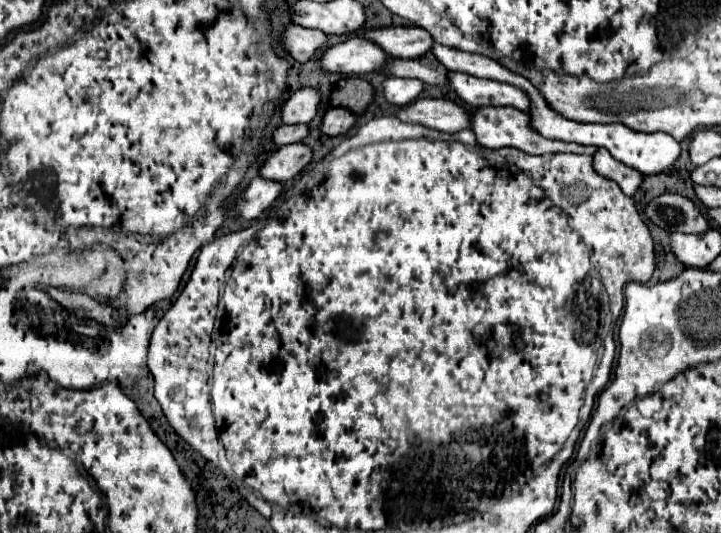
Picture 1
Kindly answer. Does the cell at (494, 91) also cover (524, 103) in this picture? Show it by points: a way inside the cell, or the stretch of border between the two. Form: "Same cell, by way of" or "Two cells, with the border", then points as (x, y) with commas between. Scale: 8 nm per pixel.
Same cell, by way of (504, 99), (518, 98)

